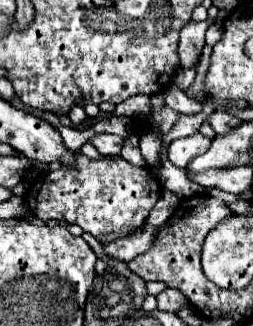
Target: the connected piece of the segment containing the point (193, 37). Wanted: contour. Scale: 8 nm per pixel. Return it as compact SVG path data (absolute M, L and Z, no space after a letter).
M209 20L205 22L187 22L181 30L179 40L179 58L181 68L193 68L199 62L199 56L205 46L205 32L209 28Z

